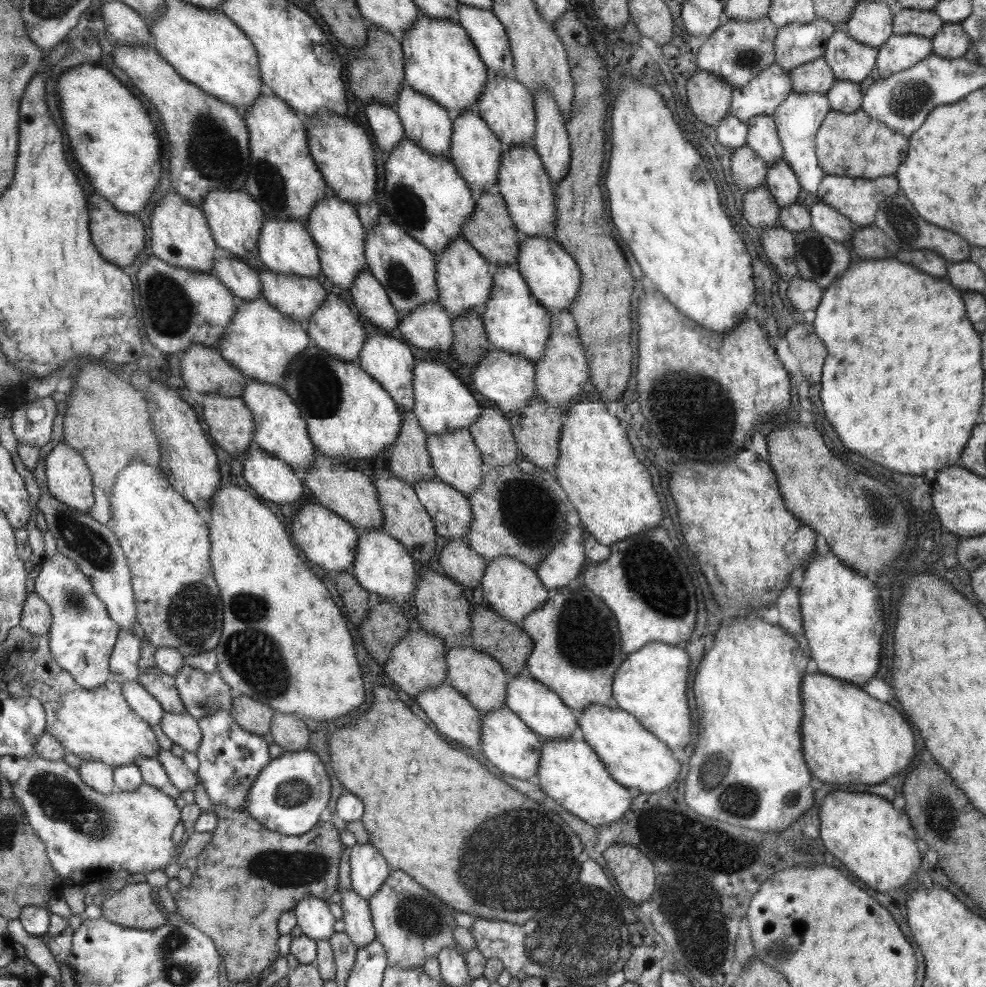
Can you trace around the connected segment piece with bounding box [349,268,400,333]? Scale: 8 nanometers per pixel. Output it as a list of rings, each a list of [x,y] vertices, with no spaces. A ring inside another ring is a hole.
[[[366,268],[359,271],[354,286],[349,287],[351,300],[359,311],[361,318],[369,327],[395,333],[399,326],[400,316],[397,309],[390,303],[386,289],[382,283]]]

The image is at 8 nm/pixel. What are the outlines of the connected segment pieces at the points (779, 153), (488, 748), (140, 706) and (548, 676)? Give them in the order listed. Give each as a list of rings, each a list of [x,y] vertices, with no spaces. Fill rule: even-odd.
[[[757,115],[744,123],[749,129],[746,134],[746,145],[754,149],[768,166],[783,158],[784,149],[772,116]]]
[[[503,705],[497,707],[493,711],[481,713],[482,718],[482,742],[481,751],[483,756],[488,760],[489,764],[493,764],[497,768],[497,773],[503,775],[504,778],[510,780],[530,780],[533,774],[538,774],[539,762],[542,760],[543,740],[537,736],[523,721],[519,719],[518,715],[511,712],[510,709]]]
[[[137,680],[125,682],[125,684],[122,685],[122,689],[126,699],[129,701],[130,707],[134,709],[147,724],[157,726],[157,724],[161,722],[161,714],[163,712],[161,705]]]
[[[585,585],[551,590],[543,607],[531,611],[519,626],[534,642],[525,673],[556,693],[567,708],[579,712],[591,704],[611,708],[615,671],[623,664],[617,626],[614,613]]]

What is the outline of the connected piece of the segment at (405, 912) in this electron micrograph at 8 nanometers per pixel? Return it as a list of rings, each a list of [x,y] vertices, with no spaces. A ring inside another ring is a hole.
[[[402,871],[391,872],[383,885],[367,900],[375,939],[382,942],[386,949],[387,965],[393,964],[397,968],[415,969],[421,967],[425,958],[435,958],[443,948],[455,948],[451,927],[456,924],[452,916],[452,909],[433,893],[422,888],[417,881]]]

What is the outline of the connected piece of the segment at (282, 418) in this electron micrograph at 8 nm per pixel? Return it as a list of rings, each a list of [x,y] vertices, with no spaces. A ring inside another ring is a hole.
[[[248,379],[240,400],[250,410],[254,420],[253,446],[269,456],[286,461],[291,468],[295,468],[295,472],[299,472],[299,476],[305,477],[315,460],[315,450],[309,441],[305,422],[301,420],[301,414],[290,396],[280,387]]]

